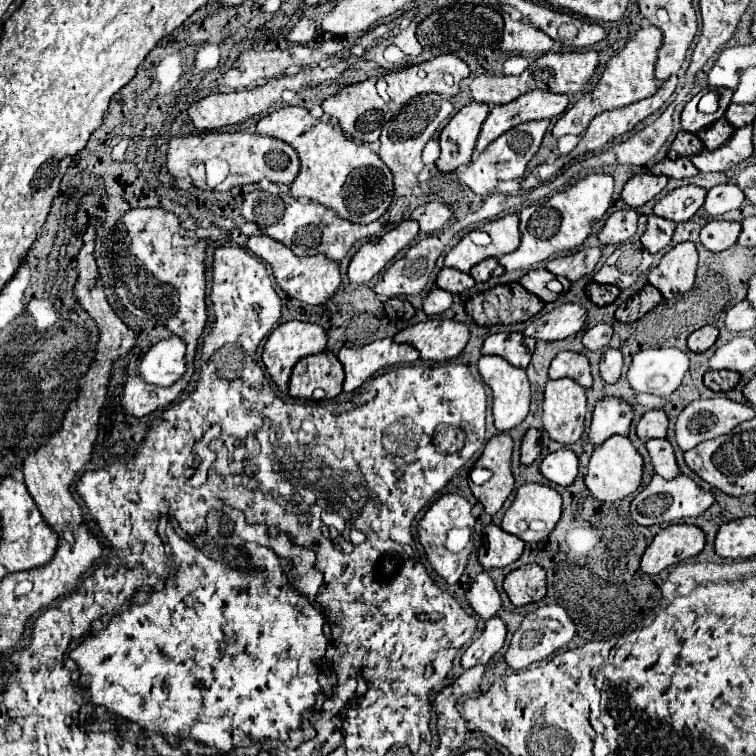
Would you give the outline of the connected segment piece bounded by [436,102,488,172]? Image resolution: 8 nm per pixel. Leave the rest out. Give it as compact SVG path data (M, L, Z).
M472 102L450 118L450 122L442 128L438 138L442 146L442 154L436 160L438 170L452 172L458 166L470 162L478 132L486 116L488 116L488 106Z

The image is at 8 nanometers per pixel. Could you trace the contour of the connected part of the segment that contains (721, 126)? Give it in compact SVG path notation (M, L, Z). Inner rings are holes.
M720 118L720 120L716 120L714 124L702 128L702 130L698 132L698 138L704 142L704 146L706 146L708 150L716 150L716 148L722 146L732 134L734 134L734 128L728 126L728 122L724 122L724 118Z

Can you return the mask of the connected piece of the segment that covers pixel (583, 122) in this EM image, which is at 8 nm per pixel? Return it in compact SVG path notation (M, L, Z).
M646 26L646 28L638 30L636 36L632 40L628 40L624 50L618 52L606 64L596 88L592 92L588 92L584 98L580 98L570 110L566 110L558 118L558 122L552 128L552 136L560 138L564 134L584 134L586 126L590 124L590 120L596 114L600 114L604 110L612 110L612 108L622 108L622 106L628 106L632 102L638 102L638 100L644 100L644 98L656 94L658 82L654 78L654 62L656 62L656 52L658 52L660 44L662 44L662 32L656 26Z

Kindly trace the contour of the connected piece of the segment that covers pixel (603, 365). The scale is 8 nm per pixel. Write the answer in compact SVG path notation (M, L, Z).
M614 348L604 350L604 354L600 358L600 376L602 376L602 380L608 382L608 384L614 384L614 382L618 382L620 372L622 372L622 352L614 350Z

